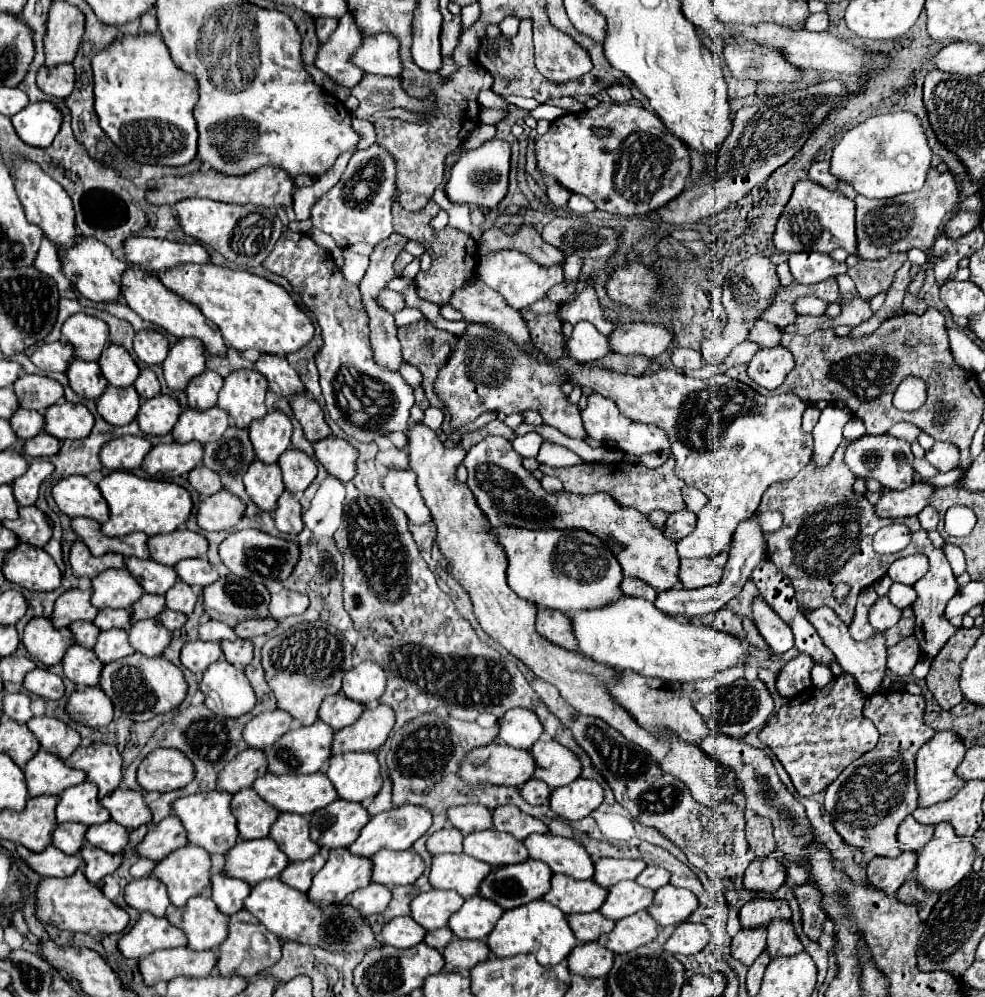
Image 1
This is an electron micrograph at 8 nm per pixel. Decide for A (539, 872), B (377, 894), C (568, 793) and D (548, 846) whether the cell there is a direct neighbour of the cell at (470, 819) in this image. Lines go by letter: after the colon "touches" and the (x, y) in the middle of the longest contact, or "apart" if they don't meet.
A: apart
B: apart
C: apart
D: apart

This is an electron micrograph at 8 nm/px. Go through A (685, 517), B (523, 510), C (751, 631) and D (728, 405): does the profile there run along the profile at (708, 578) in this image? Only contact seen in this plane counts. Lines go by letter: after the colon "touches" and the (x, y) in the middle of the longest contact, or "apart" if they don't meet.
A: apart
B: touches (679, 568)
C: apart
D: touches (696, 557)

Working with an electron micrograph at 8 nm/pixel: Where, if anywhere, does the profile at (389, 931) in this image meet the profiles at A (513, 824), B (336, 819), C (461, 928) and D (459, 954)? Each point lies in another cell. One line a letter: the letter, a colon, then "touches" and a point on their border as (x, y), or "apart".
A: apart
B: apart
C: apart
D: apart

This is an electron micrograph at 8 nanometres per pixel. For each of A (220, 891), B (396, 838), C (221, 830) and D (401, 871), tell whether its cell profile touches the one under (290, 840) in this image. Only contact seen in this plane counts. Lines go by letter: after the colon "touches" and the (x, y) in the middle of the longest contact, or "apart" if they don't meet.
A: apart
B: apart
C: apart
D: apart

